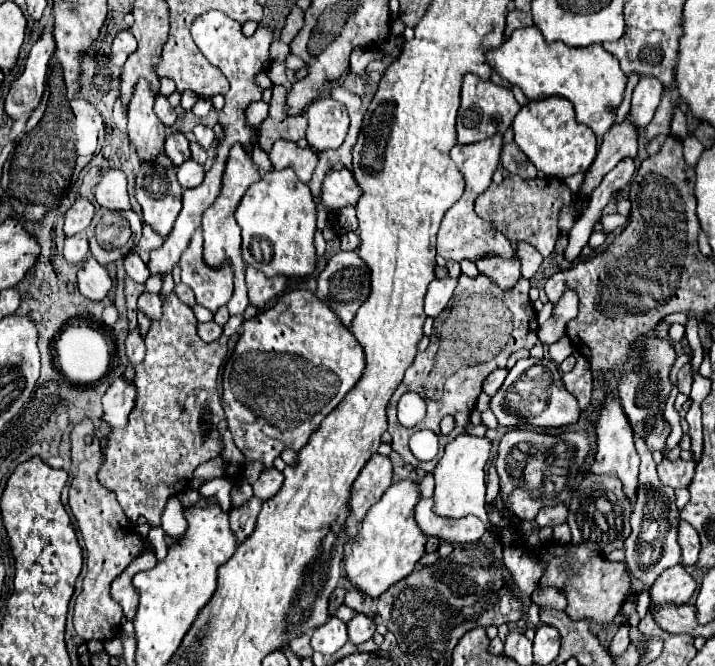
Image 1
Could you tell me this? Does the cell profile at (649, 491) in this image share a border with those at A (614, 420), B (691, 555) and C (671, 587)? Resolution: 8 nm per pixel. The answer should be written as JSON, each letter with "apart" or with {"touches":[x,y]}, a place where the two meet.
{"A":{"touches":[638,469]},"B":{"touches":[677,541]},"C":{"touches":[662,573]}}

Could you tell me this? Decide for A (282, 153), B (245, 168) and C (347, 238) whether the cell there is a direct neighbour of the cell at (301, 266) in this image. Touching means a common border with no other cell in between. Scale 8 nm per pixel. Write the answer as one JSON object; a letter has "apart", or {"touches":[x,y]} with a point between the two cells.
{"A":{"touches":[293,171]},"B":{"touches":[237,221]},"C":"apart"}

